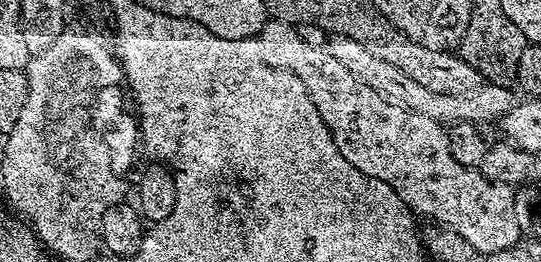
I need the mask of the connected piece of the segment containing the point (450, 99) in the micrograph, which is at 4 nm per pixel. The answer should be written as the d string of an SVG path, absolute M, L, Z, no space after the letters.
M331 36L327 41L330 42L325 42L324 47L330 52L332 59L337 59L342 66L348 67L348 71L352 71L352 75L356 75L360 83L372 87L372 91L376 91L380 99L384 99L389 105L400 107L406 113L419 113L443 123L470 121L482 127L485 126L485 121L501 122L502 116L516 104L516 97L509 93L511 90L507 86L489 83L480 84L472 91L464 91L464 95L439 95L436 91L428 91L428 87L420 87L420 83L408 79L408 75L392 67L392 63L376 59L376 55L356 43L356 39Z

